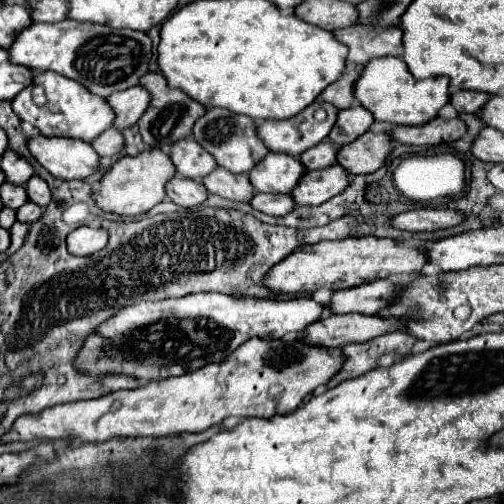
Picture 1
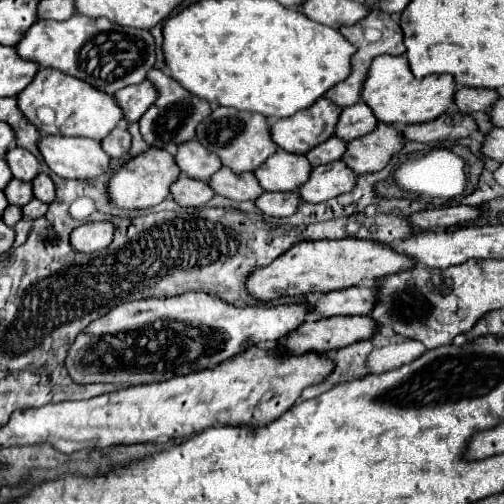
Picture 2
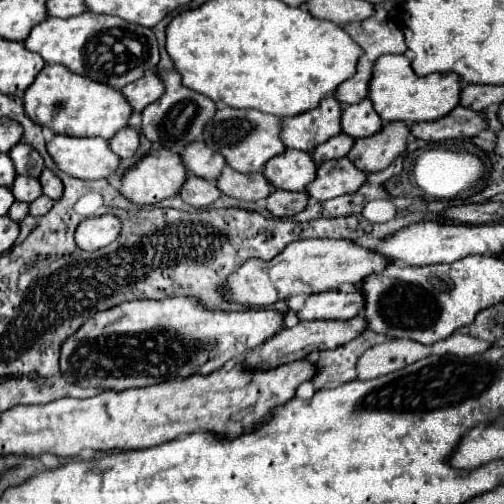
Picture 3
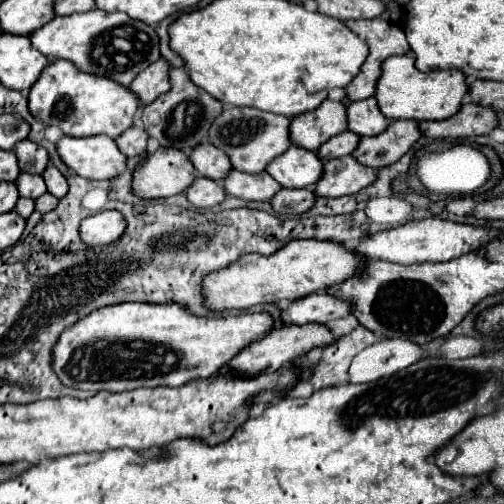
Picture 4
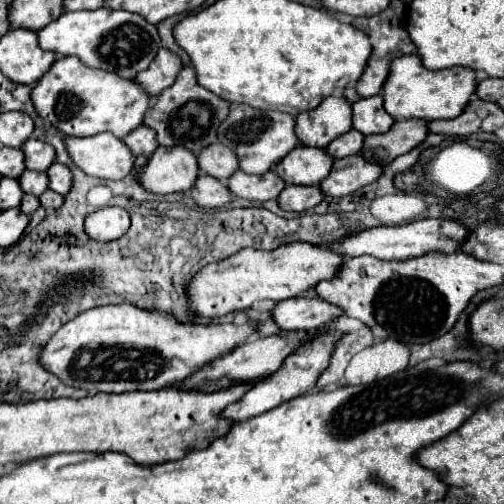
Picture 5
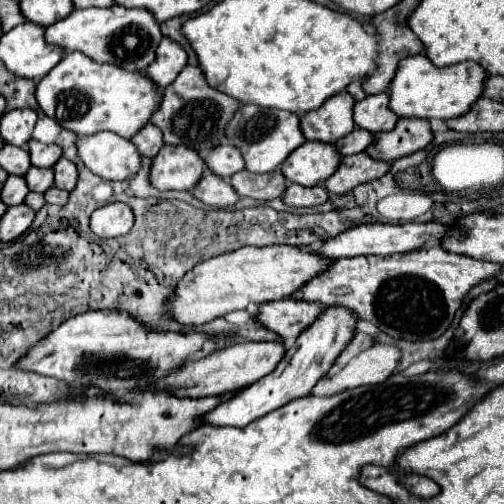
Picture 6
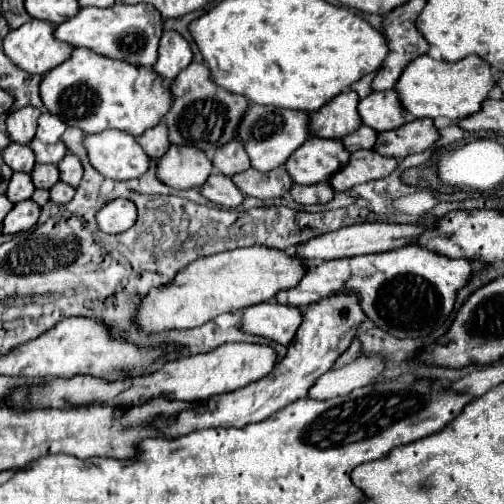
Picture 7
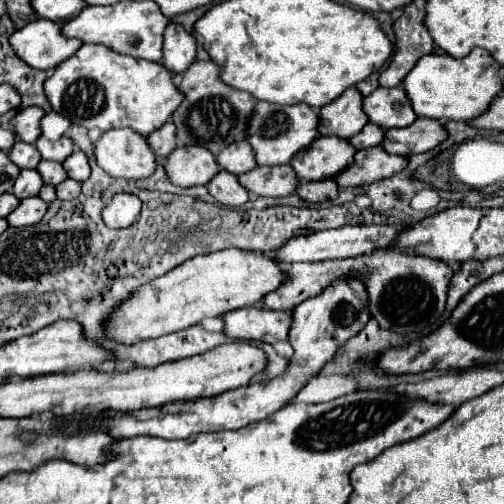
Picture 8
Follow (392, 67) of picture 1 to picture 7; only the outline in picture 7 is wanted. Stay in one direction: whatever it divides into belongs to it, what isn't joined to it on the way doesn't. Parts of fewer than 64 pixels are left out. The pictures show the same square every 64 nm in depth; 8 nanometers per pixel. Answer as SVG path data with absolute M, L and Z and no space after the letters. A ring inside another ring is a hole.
M428 54L418 56L408 64L396 82L396 92L400 96L402 106L414 118L438 118L446 116L452 122L458 122L464 116L472 116L480 110L480 102L484 102L490 90L496 86L496 78L492 74L492 66L480 56L468 56L458 62L434 60Z

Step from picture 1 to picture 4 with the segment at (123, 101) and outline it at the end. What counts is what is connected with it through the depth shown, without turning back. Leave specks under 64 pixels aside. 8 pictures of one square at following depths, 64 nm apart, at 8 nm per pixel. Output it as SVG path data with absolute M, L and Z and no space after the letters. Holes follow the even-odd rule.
M162 56L160 60L156 60L156 64L150 64L144 72L140 72L140 76L136 76L136 80L132 80L132 84L128 88L136 96L140 96L142 106L150 104L160 94L168 92L168 88L170 88L170 84L168 84L168 68L172 68L172 66Z

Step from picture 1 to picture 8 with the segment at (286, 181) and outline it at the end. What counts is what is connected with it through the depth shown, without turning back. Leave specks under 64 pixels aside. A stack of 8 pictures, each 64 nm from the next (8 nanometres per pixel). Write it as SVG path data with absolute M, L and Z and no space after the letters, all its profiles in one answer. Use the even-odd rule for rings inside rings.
M318 136L318 140L300 150L290 164L300 180L324 180L336 178L336 172L342 172L348 164L352 164L354 154L356 150L348 140Z

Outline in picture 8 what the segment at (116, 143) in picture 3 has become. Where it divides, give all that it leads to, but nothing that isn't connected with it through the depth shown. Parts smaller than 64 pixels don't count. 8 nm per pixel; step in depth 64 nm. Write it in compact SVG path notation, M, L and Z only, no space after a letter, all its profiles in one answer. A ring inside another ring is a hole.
M166 122L160 130L156 130L148 136L148 142L158 156L158 162L162 164L166 160L166 156L176 148L176 126L172 122Z

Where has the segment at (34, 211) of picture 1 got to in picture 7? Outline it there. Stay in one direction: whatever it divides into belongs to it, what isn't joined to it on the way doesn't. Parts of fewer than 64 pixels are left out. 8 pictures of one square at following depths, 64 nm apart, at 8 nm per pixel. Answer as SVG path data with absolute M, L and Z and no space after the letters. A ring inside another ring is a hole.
M58 182L56 186L50 188L50 200L56 202L56 204L66 204L74 198L76 194L76 188L72 188L70 184L64 184L64 182Z

